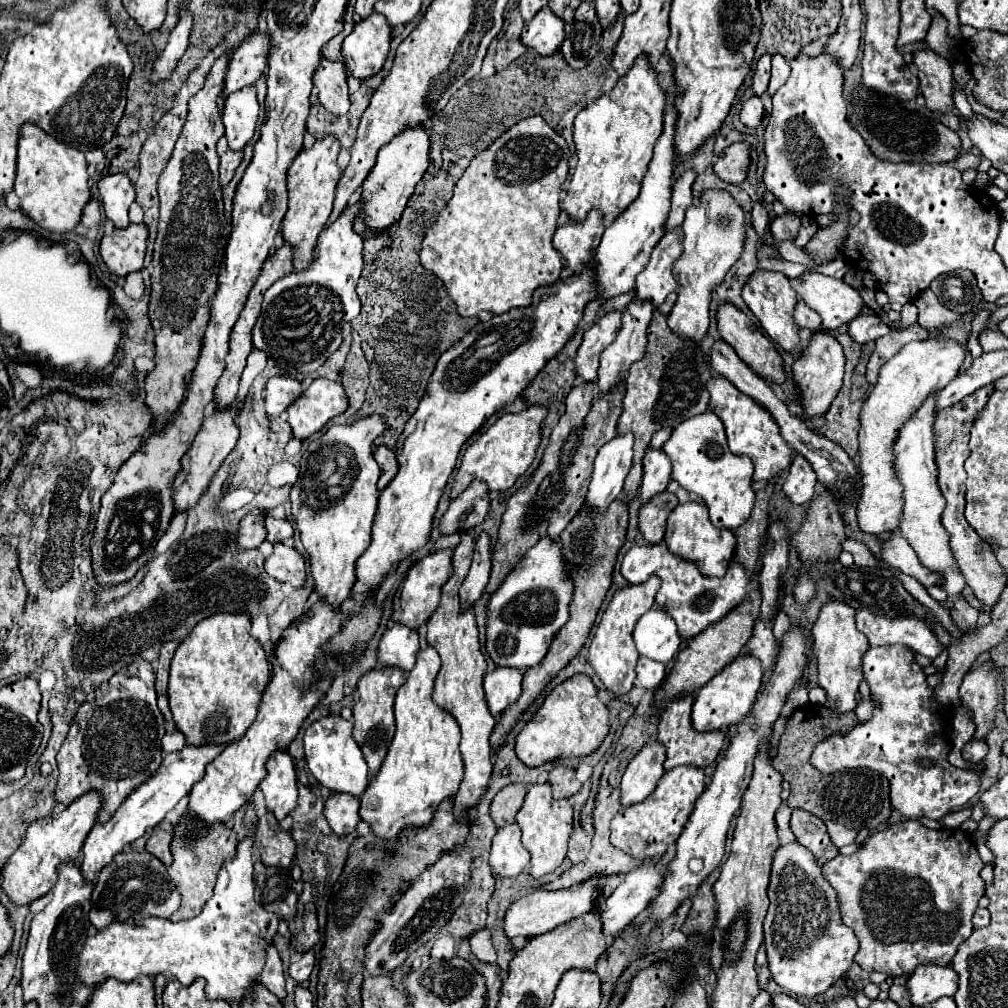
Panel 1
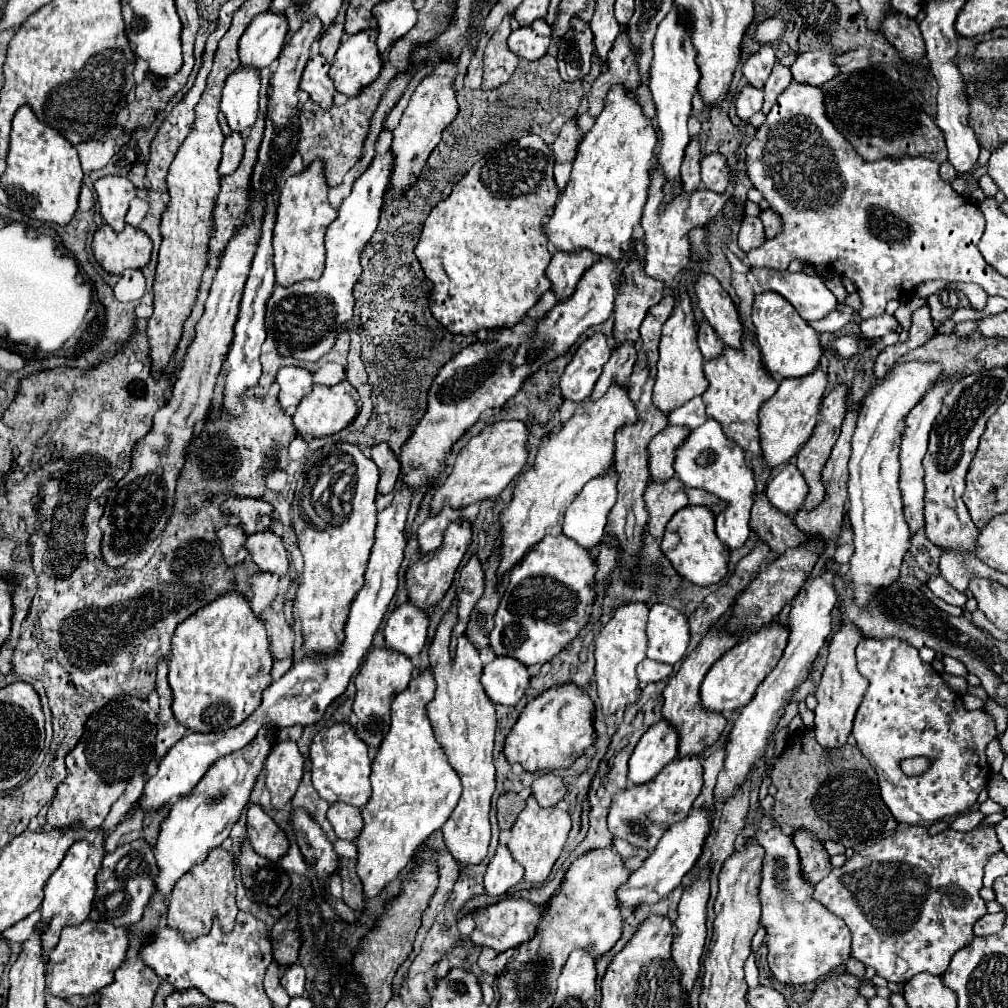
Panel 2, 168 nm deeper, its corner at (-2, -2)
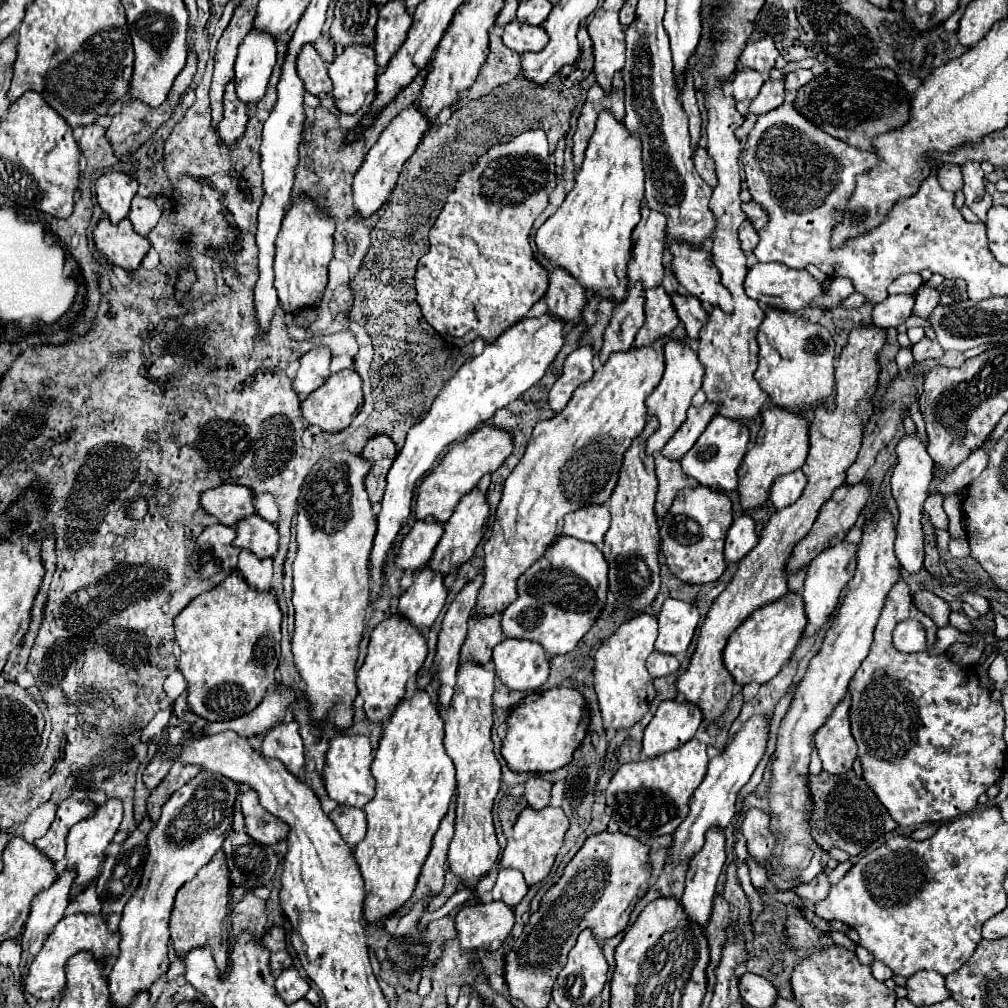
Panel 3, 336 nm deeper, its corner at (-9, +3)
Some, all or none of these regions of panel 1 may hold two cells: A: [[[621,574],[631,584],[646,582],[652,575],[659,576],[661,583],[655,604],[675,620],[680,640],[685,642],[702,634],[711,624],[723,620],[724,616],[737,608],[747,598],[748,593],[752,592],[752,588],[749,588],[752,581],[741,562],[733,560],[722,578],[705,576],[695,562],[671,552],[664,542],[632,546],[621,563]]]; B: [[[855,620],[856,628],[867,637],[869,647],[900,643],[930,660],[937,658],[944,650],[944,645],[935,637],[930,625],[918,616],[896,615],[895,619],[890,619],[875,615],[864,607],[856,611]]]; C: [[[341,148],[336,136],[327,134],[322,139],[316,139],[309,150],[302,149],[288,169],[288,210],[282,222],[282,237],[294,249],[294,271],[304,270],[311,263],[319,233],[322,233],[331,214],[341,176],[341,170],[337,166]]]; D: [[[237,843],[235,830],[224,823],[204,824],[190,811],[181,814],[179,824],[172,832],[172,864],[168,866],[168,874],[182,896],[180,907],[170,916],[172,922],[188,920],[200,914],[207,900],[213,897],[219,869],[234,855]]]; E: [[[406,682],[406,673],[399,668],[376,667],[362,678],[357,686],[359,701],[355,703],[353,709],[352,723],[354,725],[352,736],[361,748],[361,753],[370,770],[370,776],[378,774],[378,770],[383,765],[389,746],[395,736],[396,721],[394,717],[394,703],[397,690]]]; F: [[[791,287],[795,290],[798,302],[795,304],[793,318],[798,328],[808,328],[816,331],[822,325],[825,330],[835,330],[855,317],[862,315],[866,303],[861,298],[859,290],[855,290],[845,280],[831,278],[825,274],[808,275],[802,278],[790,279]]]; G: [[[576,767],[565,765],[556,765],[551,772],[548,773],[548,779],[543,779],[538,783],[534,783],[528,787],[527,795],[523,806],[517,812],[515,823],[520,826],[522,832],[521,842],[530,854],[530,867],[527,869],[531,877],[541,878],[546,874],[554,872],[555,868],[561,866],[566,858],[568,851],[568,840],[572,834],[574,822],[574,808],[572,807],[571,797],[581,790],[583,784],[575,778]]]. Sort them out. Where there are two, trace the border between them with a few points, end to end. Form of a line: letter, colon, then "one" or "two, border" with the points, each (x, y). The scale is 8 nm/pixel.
A: one
B: one
C: one
D: one
E: one
F: two, border (798, 299), (801, 298), (819, 316), (822, 324)
G: two, border (546, 779), (551, 785), (551, 794), (555, 798), (564, 797), (570, 799)

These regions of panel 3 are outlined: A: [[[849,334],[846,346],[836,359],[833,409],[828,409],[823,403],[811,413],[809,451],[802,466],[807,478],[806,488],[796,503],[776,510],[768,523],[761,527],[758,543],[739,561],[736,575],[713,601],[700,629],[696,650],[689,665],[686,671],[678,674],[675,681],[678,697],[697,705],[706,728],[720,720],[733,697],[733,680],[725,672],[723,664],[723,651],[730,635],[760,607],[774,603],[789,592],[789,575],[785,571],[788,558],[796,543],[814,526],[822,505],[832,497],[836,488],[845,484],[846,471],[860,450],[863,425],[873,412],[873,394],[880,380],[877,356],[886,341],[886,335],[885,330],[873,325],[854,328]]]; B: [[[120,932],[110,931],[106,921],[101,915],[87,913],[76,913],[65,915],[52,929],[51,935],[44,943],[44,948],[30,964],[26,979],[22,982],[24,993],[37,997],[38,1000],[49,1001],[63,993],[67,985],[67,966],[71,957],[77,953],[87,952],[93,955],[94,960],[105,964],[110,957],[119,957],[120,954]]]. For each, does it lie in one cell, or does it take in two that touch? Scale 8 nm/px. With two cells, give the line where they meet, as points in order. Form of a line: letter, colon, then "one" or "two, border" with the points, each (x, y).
A: one
B: one

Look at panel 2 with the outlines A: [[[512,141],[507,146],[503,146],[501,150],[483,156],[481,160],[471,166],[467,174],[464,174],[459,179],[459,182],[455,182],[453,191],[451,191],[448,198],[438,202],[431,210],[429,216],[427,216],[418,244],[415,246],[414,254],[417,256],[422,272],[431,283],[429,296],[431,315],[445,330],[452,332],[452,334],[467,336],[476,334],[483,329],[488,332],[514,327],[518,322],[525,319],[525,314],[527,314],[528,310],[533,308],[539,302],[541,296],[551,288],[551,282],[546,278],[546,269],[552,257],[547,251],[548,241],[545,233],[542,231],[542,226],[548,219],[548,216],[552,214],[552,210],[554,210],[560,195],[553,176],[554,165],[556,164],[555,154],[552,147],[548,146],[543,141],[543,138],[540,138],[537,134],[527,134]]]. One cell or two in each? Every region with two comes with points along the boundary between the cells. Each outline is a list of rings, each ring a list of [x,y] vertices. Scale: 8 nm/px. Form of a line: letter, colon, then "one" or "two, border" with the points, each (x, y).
A: one

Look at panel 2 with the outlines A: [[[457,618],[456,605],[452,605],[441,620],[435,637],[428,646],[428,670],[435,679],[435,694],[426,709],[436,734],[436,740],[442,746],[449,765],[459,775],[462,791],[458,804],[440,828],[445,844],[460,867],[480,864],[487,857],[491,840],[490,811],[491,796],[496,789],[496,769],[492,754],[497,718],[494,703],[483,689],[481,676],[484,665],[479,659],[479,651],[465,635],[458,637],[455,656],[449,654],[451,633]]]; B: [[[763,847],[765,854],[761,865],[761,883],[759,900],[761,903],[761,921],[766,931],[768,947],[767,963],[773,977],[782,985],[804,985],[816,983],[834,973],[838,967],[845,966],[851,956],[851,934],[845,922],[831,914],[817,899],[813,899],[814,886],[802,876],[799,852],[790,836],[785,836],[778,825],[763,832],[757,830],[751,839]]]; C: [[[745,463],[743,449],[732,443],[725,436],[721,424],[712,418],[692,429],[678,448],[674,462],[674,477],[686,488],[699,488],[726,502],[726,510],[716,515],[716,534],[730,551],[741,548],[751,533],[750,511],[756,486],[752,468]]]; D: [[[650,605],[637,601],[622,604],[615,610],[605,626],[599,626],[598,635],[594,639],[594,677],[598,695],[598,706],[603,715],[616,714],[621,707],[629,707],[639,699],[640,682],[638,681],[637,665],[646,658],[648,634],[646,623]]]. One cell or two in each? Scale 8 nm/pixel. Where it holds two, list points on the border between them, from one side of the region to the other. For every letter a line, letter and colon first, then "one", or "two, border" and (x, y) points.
A: one
B: one
C: one
D: one

